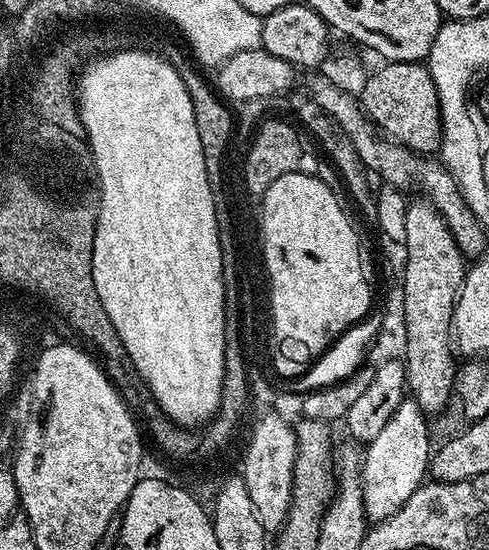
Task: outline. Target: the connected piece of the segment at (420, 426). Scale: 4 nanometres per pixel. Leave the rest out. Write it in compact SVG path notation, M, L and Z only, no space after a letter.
M404 398L388 418L384 430L380 430L380 434L365 445L366 461L360 464L360 479L366 515L371 521L386 519L427 479L432 447L426 420L427 413L423 412L417 401Z

